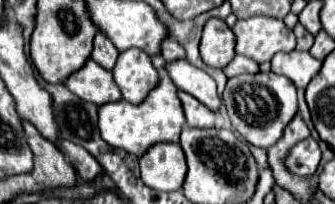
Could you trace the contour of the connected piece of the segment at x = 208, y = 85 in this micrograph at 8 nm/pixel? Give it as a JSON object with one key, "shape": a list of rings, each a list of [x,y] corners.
{"shape":[[[174,61],[172,65],[168,65],[168,75],[170,75],[170,79],[174,81],[174,85],[180,91],[190,93],[202,105],[206,105],[210,111],[220,109],[222,101],[220,101],[220,97],[216,93],[216,83],[202,69],[190,65],[188,61]]]}

